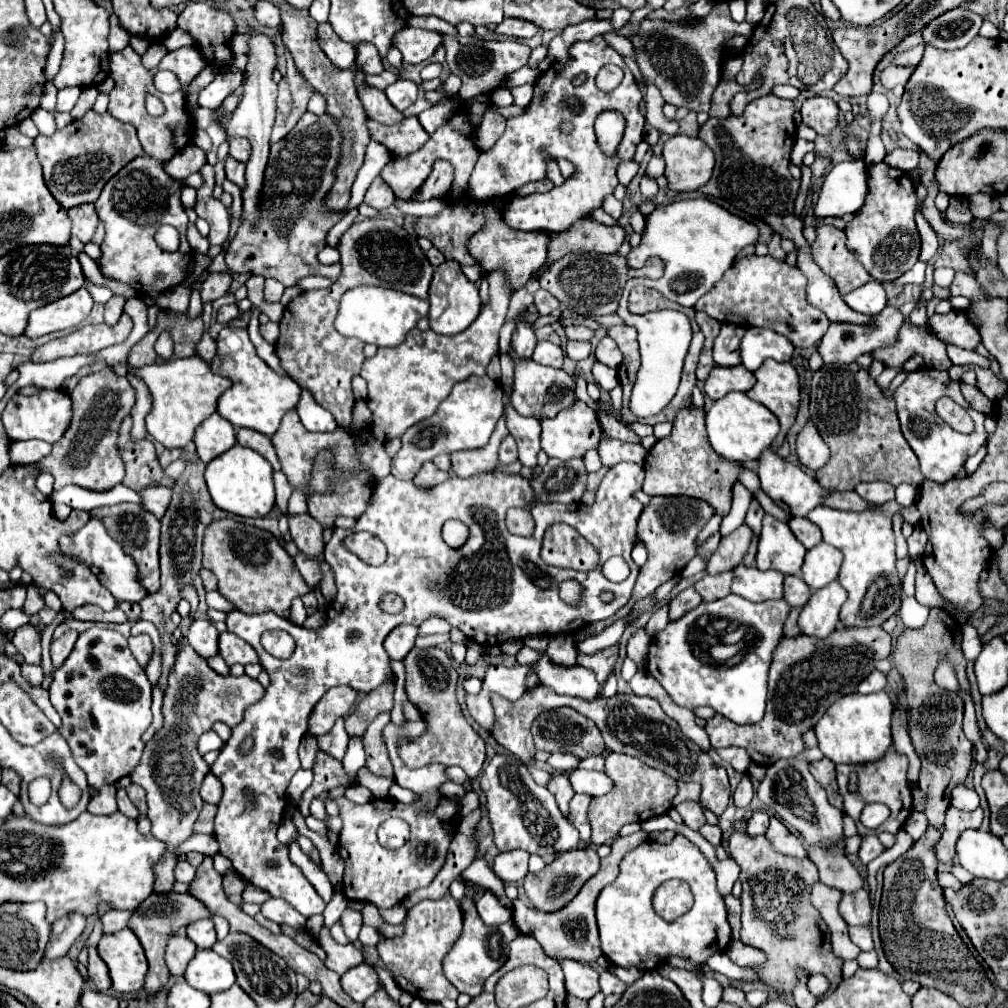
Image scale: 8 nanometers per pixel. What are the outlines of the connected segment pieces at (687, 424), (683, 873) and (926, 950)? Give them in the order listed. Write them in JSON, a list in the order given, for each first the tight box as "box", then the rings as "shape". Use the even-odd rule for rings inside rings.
[{"box":[642,405,740,515],"shape":[[[691,405],[688,409],[681,409],[680,415],[674,419],[674,429],[668,437],[660,439],[646,455],[644,461],[646,479],[642,491],[650,497],[656,495],[686,495],[706,499],[716,513],[726,515],[730,511],[730,489],[732,483],[738,481],[736,471],[740,463],[732,463],[720,455],[716,455],[708,443],[706,425],[704,425],[704,411],[698,411]]]},{"box":[596,835,730,971],"shape":[[[676,835],[672,843],[644,841],[630,851],[620,861],[618,879],[600,893],[596,901],[596,917],[604,957],[618,967],[646,967],[646,971],[652,971],[670,955],[706,965],[710,955],[722,953],[730,943],[730,925],[724,899],[716,887],[716,875],[700,849],[684,835]],[[674,877],[690,885],[694,905],[678,921],[664,921],[652,909],[652,895],[658,885]]]},{"box":[880,827,994,1007],"shape":[[[928,827],[922,839],[918,839],[904,855],[900,855],[894,863],[884,869],[884,891],[880,903],[880,937],[882,947],[886,953],[888,963],[898,971],[904,981],[918,981],[922,987],[936,987],[946,995],[952,995],[960,1005],[974,1007],[974,1005],[988,1005],[994,999],[994,985],[986,977],[980,961],[968,951],[962,937],[958,935],[948,911],[946,901],[942,895],[942,887],[936,881],[936,857],[926,857],[930,847],[940,839],[940,831],[936,827]]]}]

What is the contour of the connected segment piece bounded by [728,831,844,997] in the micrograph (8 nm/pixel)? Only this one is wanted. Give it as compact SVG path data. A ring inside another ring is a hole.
M734 831L730 835L728 853L730 851L732 851L732 859L742 867L744 891L742 891L742 937L740 937L740 941L744 945L758 947L768 955L768 961L764 963L764 967L756 967L760 977L770 987L776 987L776 989L782 989L784 993L790 993L796 987L794 967L802 967L810 975L822 973L830 979L830 991L824 995L824 997L828 997L834 991L834 987L840 983L844 961L836 959L836 955L832 955L830 931L828 931L824 919L820 919L820 913L810 903L808 889L812 883L818 881L818 867L810 859L796 859L790 855L782 855L776 849L772 849L772 843L766 837L750 837L744 831Z

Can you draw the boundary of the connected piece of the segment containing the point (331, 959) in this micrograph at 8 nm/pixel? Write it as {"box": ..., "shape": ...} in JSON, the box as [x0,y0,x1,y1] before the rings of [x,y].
{"box":[318,927,364,975],"shape":[[[324,927],[322,929],[322,935],[318,939],[320,947],[326,951],[326,967],[336,971],[338,975],[344,975],[350,967],[358,965],[364,961],[364,955],[360,949],[356,949],[352,943],[348,945],[338,945],[332,937],[330,937],[330,931]]]}

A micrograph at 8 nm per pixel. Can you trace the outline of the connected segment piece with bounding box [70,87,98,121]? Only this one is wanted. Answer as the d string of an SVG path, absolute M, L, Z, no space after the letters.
M90 87L90 89L82 89L82 93L80 93L80 97L78 97L78 103L74 105L74 109L70 111L70 115L72 115L72 119L76 121L76 119L80 119L80 117L84 117L92 107L94 107L94 101L96 101L96 97L98 97L98 91L96 91L96 87Z

